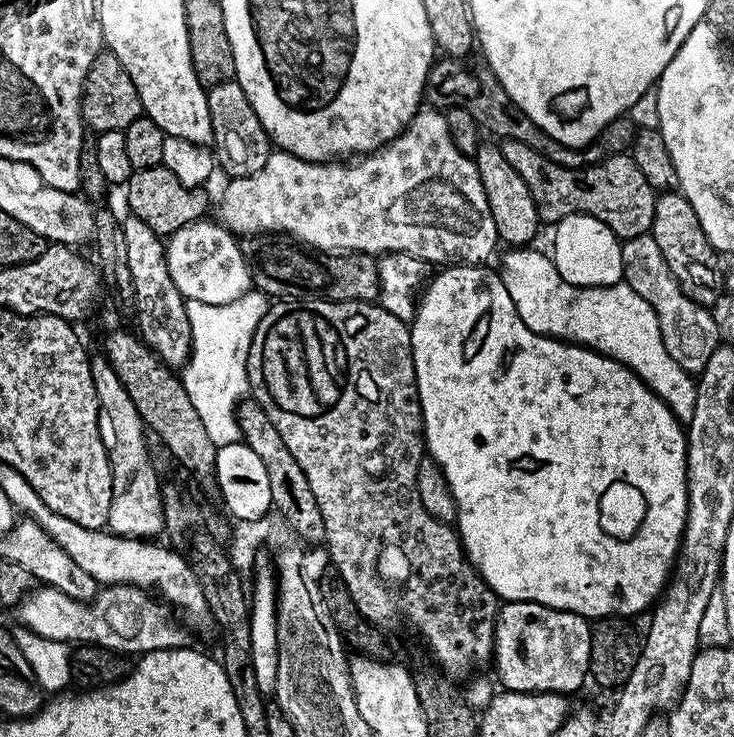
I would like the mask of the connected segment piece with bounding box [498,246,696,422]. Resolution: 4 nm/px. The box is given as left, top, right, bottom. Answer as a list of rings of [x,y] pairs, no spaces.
[[[512,246],[500,260],[498,271],[500,280],[506,286],[506,294],[510,294],[510,302],[514,302],[514,310],[518,310],[518,318],[526,322],[530,330],[540,336],[550,336],[554,340],[563,340],[569,344],[578,344],[582,348],[592,348],[603,356],[609,356],[624,364],[639,378],[659,400],[663,400],[672,409],[676,419],[687,422],[694,418],[694,402],[696,401],[696,380],[693,373],[682,370],[670,354],[666,354],[666,346],[662,346],[662,330],[658,326],[658,318],[642,298],[642,294],[634,294],[626,283],[611,284],[601,288],[579,288],[558,274],[556,264],[547,251],[539,252],[536,246]]]

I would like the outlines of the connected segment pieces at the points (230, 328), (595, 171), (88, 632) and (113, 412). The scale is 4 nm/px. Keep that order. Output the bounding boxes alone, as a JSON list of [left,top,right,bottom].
[[182,290,269,448],[500,140,658,242],[14,584,186,654],[91,358,164,540]]

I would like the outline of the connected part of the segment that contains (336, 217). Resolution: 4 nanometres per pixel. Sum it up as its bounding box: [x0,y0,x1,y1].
[218,110,498,266]

